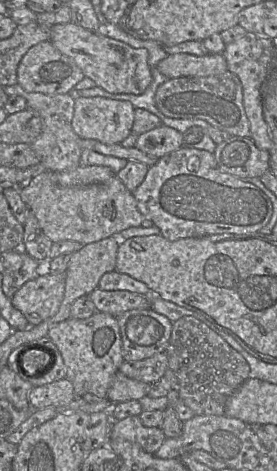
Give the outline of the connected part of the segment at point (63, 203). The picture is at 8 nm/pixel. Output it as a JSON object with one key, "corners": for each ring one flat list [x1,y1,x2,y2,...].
{"corners":[[43,171,20,187,20,195,36,217,42,232,53,243,71,240,81,245,89,244,110,236,117,236,119,232,127,228,141,226,144,218,137,208,133,193,116,176,102,183,61,187,54,182,53,171]]}

